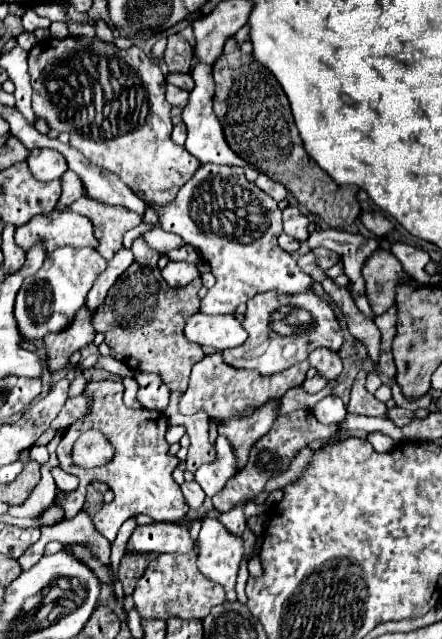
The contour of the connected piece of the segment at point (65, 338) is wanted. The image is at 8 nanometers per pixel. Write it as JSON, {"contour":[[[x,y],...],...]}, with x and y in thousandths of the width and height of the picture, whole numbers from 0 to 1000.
{"contour":[[[190,476],[190,482],[172,488],[172,501],[163,501],[163,510],[145,513],[145,520],[118,520],[118,526],[100,526],[100,538],[109,545],[109,579],[131,582],[149,576],[158,557],[195,538],[204,538],[208,532],[208,488],[199,488]]]}

